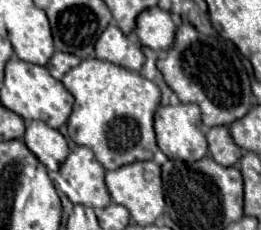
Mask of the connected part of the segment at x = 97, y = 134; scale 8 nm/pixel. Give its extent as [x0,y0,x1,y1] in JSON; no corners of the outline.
[62,58,160,170]

